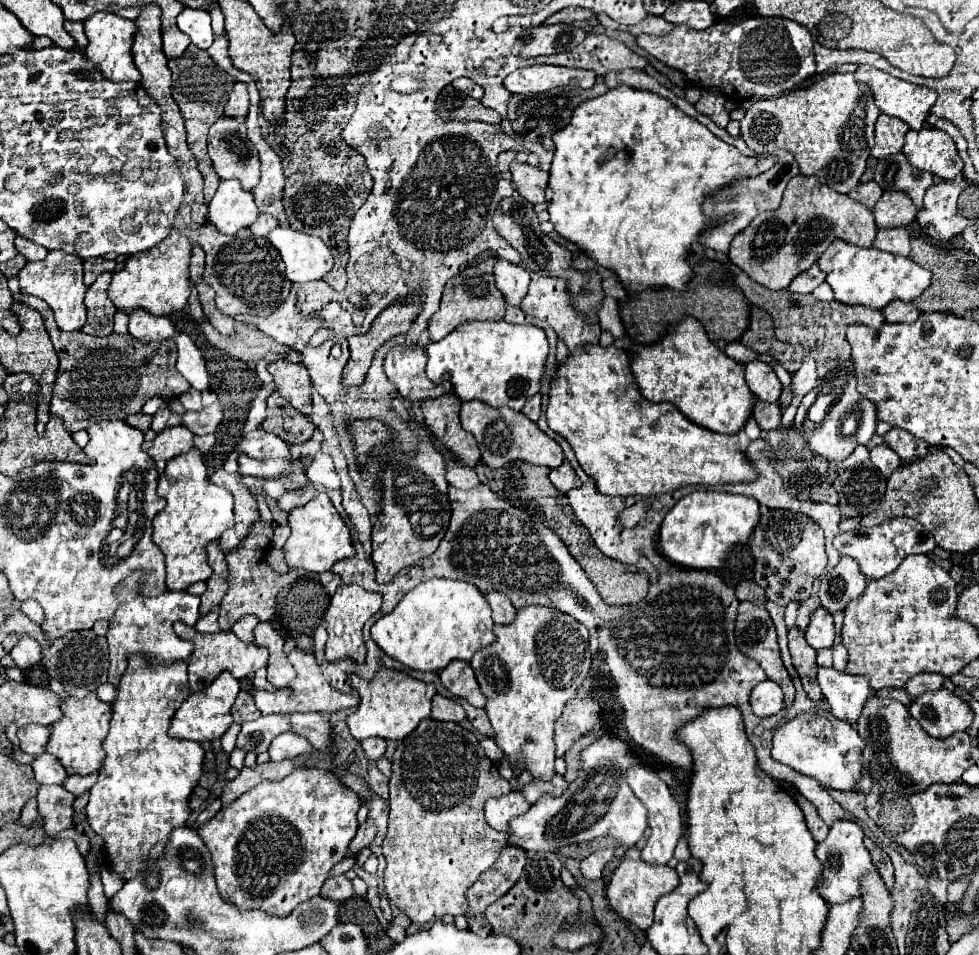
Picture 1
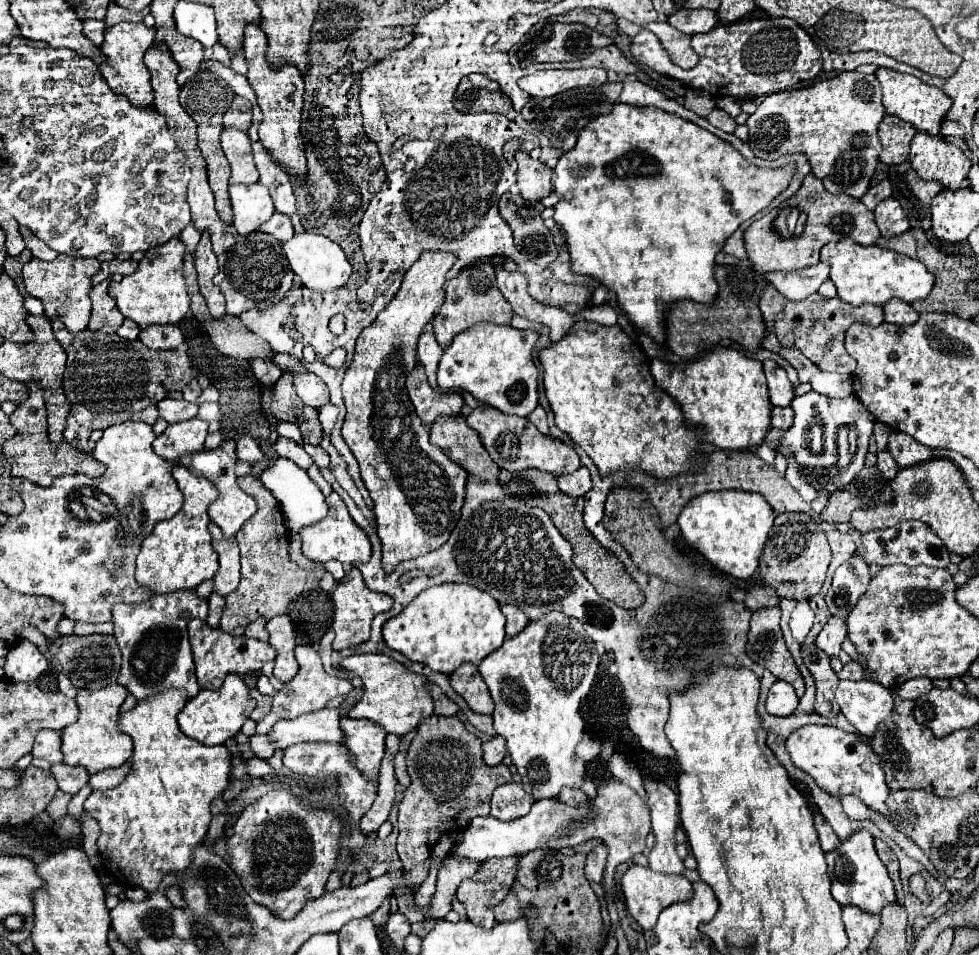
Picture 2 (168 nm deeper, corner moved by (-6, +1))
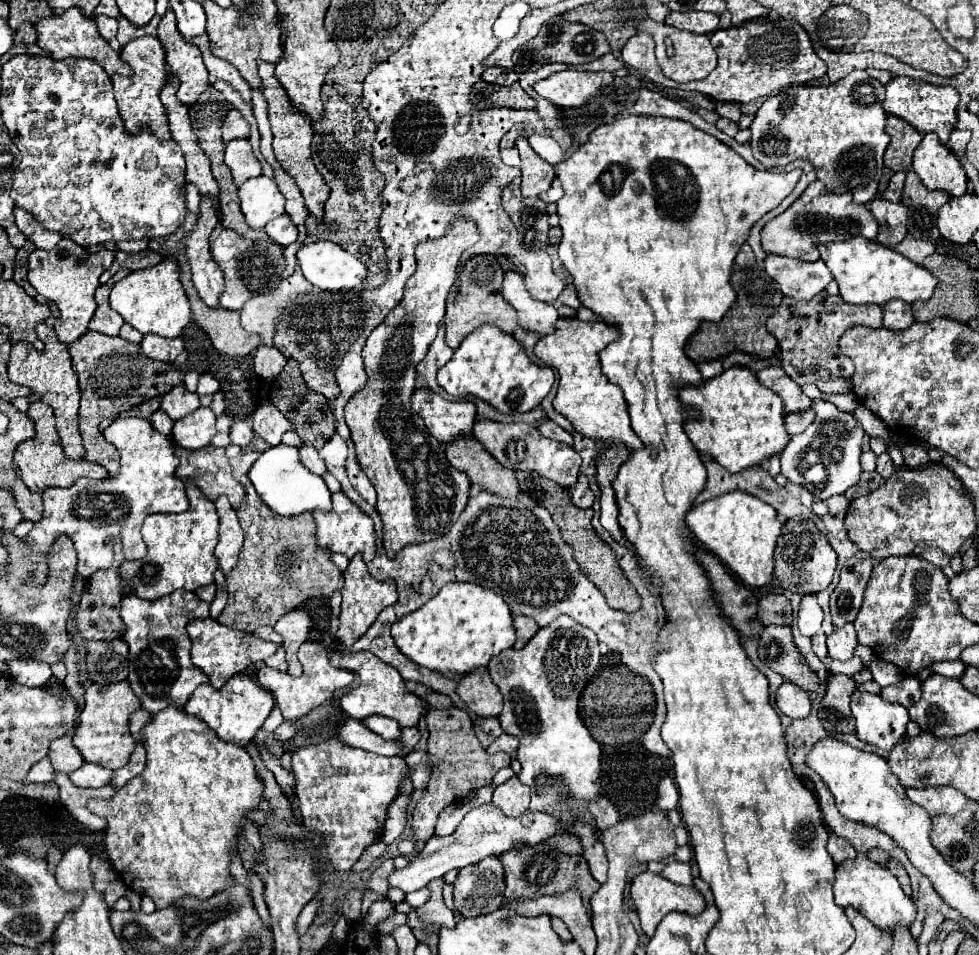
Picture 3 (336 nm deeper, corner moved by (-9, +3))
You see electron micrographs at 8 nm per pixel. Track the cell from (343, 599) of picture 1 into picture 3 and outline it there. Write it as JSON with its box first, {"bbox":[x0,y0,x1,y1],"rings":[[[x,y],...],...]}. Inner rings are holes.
{"bbox":[336,554,398,646],"rings":[[[356,554],[346,572],[344,572],[344,588],[342,588],[342,612],[340,612],[340,628],[336,632],[338,640],[346,646],[352,646],[360,636],[366,634],[366,630],[372,626],[372,622],[378,618],[378,614],[386,608],[396,604],[398,592],[394,580],[376,580],[370,576],[366,564],[362,562],[362,554]]]}

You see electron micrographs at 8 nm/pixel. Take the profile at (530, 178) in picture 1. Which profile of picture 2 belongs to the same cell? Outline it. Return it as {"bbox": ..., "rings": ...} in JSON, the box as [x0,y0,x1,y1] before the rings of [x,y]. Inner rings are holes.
{"bbox":[515,152,551,202],"rings":[[[517,152],[515,160],[519,164],[517,168],[517,186],[521,190],[521,196],[525,200],[537,202],[551,194],[551,168],[547,168],[543,162],[533,160],[525,152]]]}

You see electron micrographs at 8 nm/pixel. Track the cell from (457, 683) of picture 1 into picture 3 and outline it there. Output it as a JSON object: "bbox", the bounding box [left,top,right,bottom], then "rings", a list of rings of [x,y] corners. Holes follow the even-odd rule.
{"bbox":[456,668,502,718],"rings":[[[476,668],[474,672],[466,674],[456,692],[468,704],[468,708],[482,718],[498,716],[502,712],[502,694],[498,692],[486,668]]]}

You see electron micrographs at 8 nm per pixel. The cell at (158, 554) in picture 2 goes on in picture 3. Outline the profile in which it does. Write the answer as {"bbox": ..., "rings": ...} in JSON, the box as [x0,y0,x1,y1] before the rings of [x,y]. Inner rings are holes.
{"bbox":[118,482,218,600],"rings":[[[186,482],[190,508],[182,514],[150,514],[142,524],[142,538],[148,554],[142,560],[124,560],[118,568],[122,578],[128,578],[132,592],[142,600],[158,600],[178,588],[198,590],[214,582],[218,568],[214,546],[218,542],[218,514],[214,502],[208,500],[198,486]]]}

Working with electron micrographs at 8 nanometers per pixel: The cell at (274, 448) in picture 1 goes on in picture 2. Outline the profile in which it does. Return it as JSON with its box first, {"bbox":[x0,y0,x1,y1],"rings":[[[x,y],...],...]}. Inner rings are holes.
{"bbox":[271,438,313,470],"rings":[[[277,438],[275,442],[271,442],[271,452],[273,454],[277,454],[277,456],[285,456],[285,458],[289,458],[289,460],[293,460],[299,468],[303,468],[303,470],[307,470],[311,464],[313,464],[313,460],[309,458],[309,454],[303,450],[303,446],[299,446],[297,442],[293,442],[293,440],[289,440],[289,438]]]}

